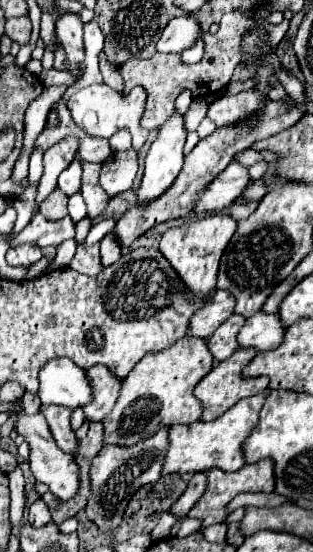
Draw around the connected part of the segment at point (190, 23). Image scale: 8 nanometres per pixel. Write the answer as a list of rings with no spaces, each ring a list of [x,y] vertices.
[[[193,16],[173,18],[157,42],[157,52],[181,54],[187,48],[193,48],[199,36],[201,36],[201,26]]]

